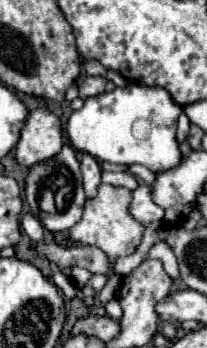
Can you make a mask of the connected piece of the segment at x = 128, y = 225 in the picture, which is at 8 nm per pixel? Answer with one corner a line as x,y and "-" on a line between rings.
101,185
97,197
85,203
81,221
71,227
70,241
99,247
101,251
105,251
105,255
109,259
119,259
119,257
131,255
137,249
145,227
129,215
129,211
127,211
129,201
131,201
129,189
115,187
115,185

